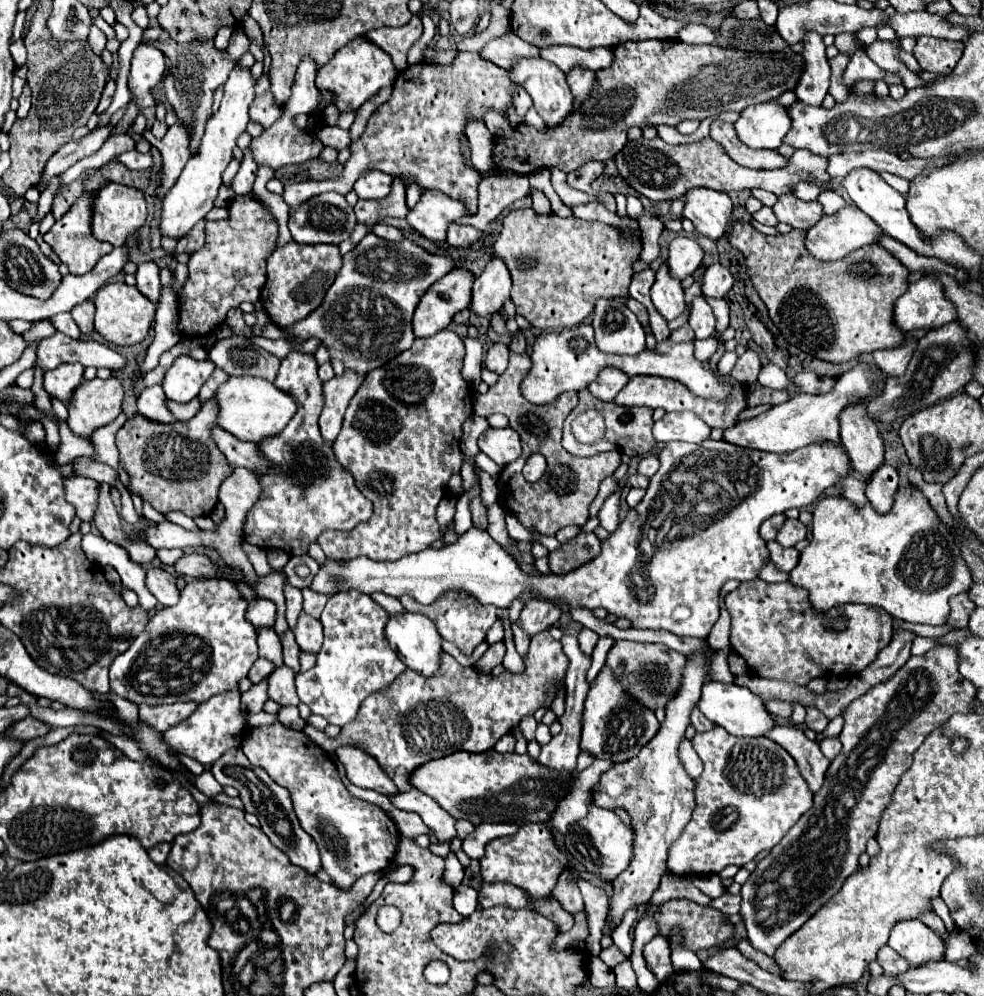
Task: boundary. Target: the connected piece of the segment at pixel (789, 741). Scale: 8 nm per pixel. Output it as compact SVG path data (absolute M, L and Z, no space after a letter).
M778 725L774 731L770 731L768 737L774 739L778 745L782 745L786 751L790 751L790 755L794 757L794 761L800 767L802 777L810 783L810 789L818 791L824 783L826 769L830 765L830 761L822 755L820 745L816 741L808 739L804 735L804 731L794 729L794 727Z

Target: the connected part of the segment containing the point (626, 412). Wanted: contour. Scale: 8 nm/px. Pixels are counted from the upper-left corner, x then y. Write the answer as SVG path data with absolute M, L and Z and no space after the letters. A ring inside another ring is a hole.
M582 389L578 393L580 397L580 403L578 407L568 415L566 423L564 423L564 437L562 437L562 447L572 453L572 455L578 455L578 457L592 457L592 455L598 455L602 451L610 451L610 449L616 449L620 453L626 453L628 457L636 457L636 455L646 455L654 449L656 445L656 439L652 435L652 427L654 427L654 419L652 419L652 409L646 409L646 407L620 407L616 403L606 403L606 401L600 401L598 397L594 397L590 391ZM588 409L598 409L604 419L606 419L606 435L604 439L600 439L598 443L592 443L592 445L584 445L584 443L578 443L576 437L572 435L572 429L570 429L570 423L572 419L582 413L582 411L588 411Z

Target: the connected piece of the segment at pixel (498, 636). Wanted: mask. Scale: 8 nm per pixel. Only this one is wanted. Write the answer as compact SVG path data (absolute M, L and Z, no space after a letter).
M498 619L494 625L492 625L492 629L488 631L488 637L486 637L486 641L492 645L492 643L496 643L496 641L502 641L504 639L504 623L502 623L502 619Z

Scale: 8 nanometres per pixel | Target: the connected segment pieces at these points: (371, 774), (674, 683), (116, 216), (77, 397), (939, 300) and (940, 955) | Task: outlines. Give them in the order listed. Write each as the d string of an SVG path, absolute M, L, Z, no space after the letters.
M344 745L336 749L336 757L344 763L348 779L366 789L374 789L382 795L392 795L398 793L394 783L384 775L380 765L374 761L372 755L368 755L364 749L354 747L354 745Z
M616 641L606 657L606 665L612 669L616 681L622 683L626 695L636 699L650 711L666 707L666 703L676 697L682 683L686 661L688 661L686 655L672 651L666 645L636 643L636 641Z
M106 183L92 197L90 229L98 241L106 241L106 243L118 247L126 241L126 235L130 235L130 231L138 231L144 225L144 221L146 221L146 199L144 199L142 191L134 191L134 189L130 189L126 185L118 185L118 183Z
M116 377L84 379L68 403L68 427L76 437L90 439L92 433L112 423L122 411L124 389Z
M928 277L910 279L908 289L894 303L894 323L902 331L936 329L950 321L956 321L952 303L942 295L942 287Z
M904 921L894 925L888 945L908 961L910 967L936 963L944 959L944 941L922 921Z

